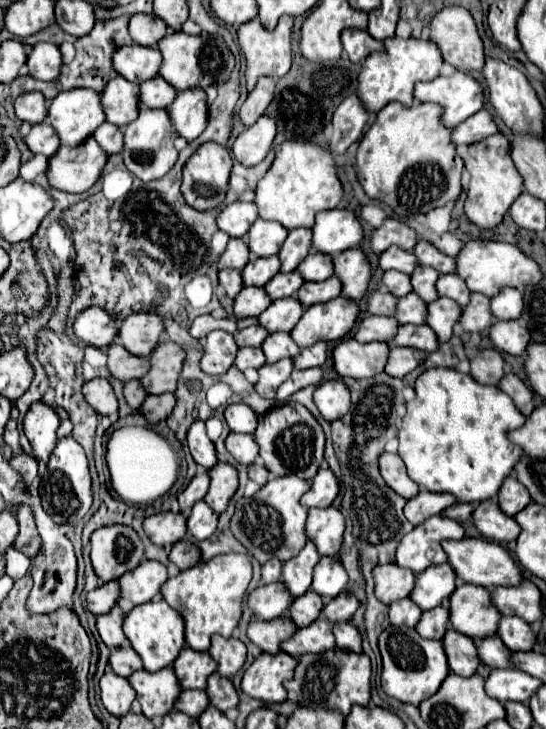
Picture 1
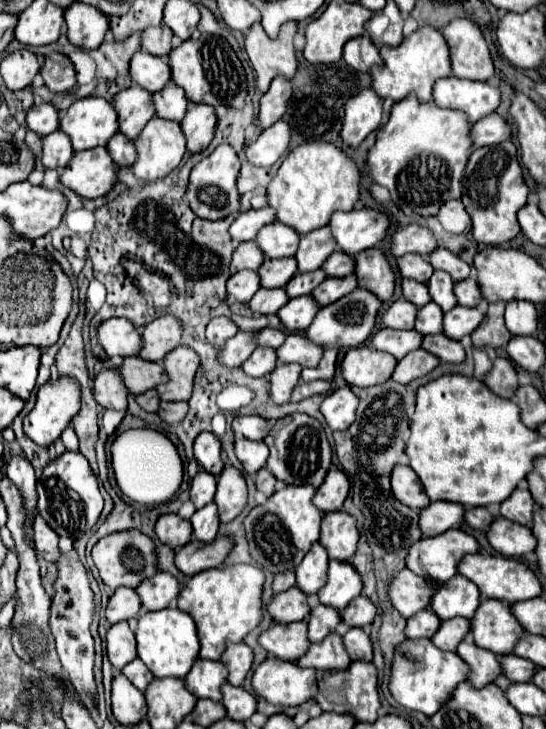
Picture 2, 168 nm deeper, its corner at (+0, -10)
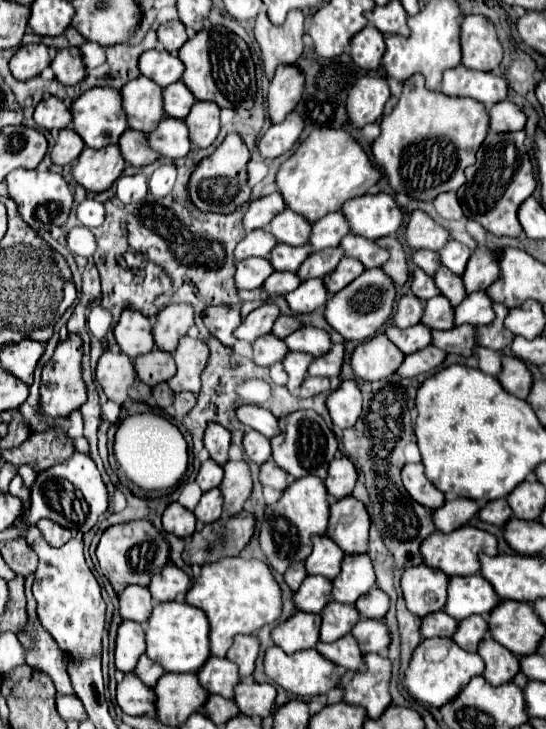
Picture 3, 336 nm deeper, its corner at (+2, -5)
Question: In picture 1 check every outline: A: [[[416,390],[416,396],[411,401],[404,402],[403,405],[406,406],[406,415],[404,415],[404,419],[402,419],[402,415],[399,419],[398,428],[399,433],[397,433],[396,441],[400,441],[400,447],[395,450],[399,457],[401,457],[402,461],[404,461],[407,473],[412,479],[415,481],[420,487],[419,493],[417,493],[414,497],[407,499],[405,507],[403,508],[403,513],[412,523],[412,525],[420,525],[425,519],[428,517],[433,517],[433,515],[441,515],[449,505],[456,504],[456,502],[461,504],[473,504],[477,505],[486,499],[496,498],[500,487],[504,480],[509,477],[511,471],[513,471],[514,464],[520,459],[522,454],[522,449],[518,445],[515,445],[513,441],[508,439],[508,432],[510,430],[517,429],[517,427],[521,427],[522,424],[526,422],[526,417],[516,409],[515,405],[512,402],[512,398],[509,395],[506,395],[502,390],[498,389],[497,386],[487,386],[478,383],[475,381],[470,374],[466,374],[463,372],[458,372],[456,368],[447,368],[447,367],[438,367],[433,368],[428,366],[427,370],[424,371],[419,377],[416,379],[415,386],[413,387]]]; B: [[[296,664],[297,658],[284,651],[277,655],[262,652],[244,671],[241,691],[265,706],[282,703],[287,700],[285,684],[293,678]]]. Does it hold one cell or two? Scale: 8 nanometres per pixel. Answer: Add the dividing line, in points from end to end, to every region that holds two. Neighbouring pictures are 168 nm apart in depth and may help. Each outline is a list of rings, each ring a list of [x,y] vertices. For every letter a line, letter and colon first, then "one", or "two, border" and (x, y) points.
A: two, border (420, 490), (447, 492), (457, 501)
B: one

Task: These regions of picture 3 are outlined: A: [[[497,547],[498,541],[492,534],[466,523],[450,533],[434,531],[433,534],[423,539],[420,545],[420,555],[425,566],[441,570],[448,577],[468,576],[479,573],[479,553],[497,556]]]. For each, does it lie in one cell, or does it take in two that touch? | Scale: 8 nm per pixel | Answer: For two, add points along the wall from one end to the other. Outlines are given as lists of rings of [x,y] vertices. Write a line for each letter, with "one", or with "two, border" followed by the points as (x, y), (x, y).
A: one

